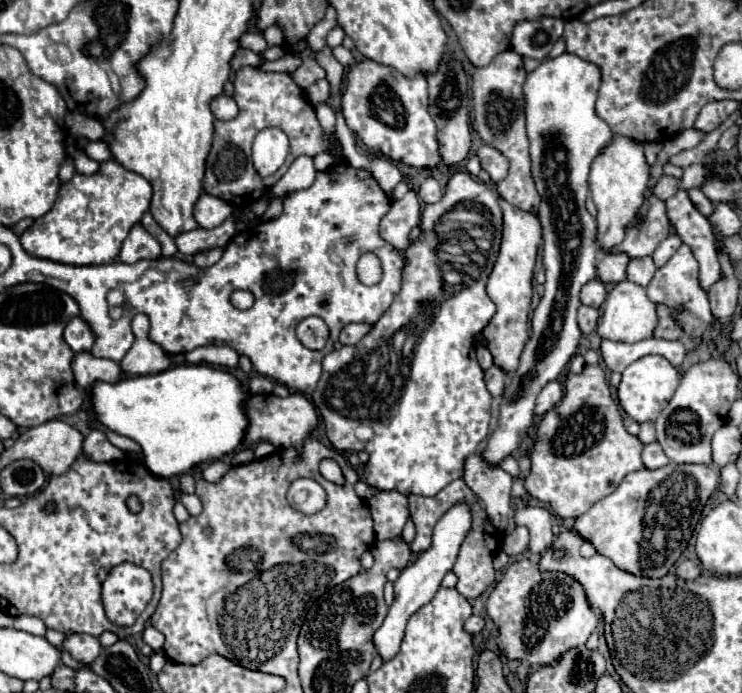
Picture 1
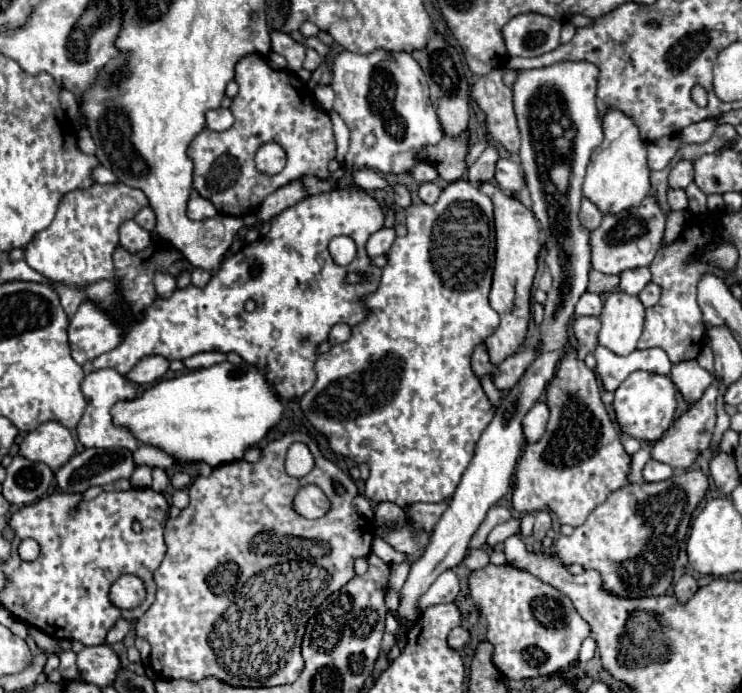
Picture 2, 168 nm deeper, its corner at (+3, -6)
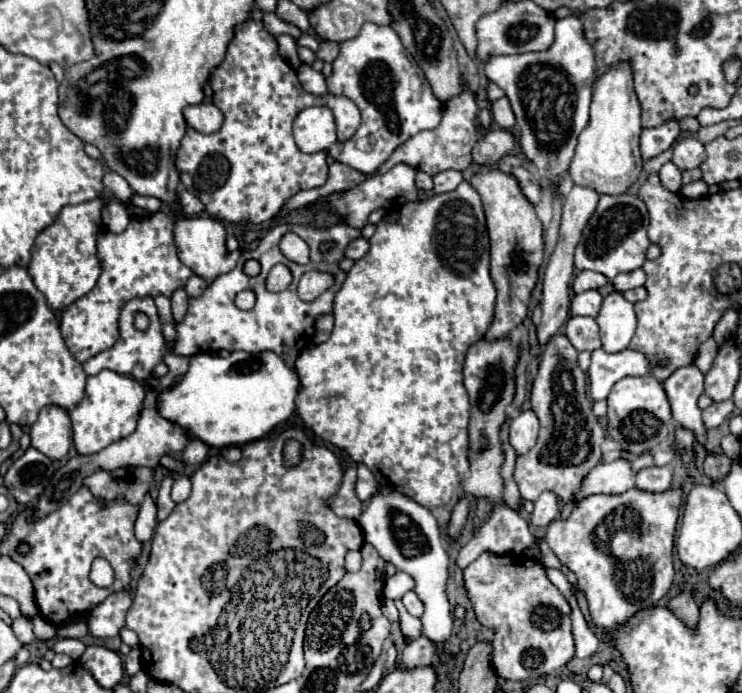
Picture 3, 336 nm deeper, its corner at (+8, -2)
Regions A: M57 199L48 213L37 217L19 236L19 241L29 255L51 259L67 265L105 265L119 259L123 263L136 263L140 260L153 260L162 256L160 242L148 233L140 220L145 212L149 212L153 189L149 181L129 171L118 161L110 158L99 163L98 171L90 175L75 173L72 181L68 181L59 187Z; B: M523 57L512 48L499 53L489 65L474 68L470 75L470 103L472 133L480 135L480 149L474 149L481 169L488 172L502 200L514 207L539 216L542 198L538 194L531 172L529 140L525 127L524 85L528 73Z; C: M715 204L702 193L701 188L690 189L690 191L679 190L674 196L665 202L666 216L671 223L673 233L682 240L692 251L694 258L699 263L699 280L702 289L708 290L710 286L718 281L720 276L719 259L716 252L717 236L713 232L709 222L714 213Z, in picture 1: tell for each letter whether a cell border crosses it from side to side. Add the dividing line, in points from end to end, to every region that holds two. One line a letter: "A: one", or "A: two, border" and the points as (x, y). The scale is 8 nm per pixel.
A: two, border (139, 223), (136, 223), (127, 232), (118, 253), (118, 258)
B: two, border (480, 143), (487, 143), (493, 146), (508, 161), (506, 174), (493, 184)
C: two, border (687, 191), (692, 204), (708, 218)

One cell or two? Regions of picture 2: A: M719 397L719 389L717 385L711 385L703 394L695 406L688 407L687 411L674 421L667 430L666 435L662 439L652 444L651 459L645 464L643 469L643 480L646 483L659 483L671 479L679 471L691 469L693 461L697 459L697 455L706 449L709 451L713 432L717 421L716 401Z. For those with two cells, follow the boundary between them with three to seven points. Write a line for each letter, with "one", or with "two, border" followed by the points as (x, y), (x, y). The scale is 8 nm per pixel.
A: two, border (651, 459), (664, 462), (677, 472)

